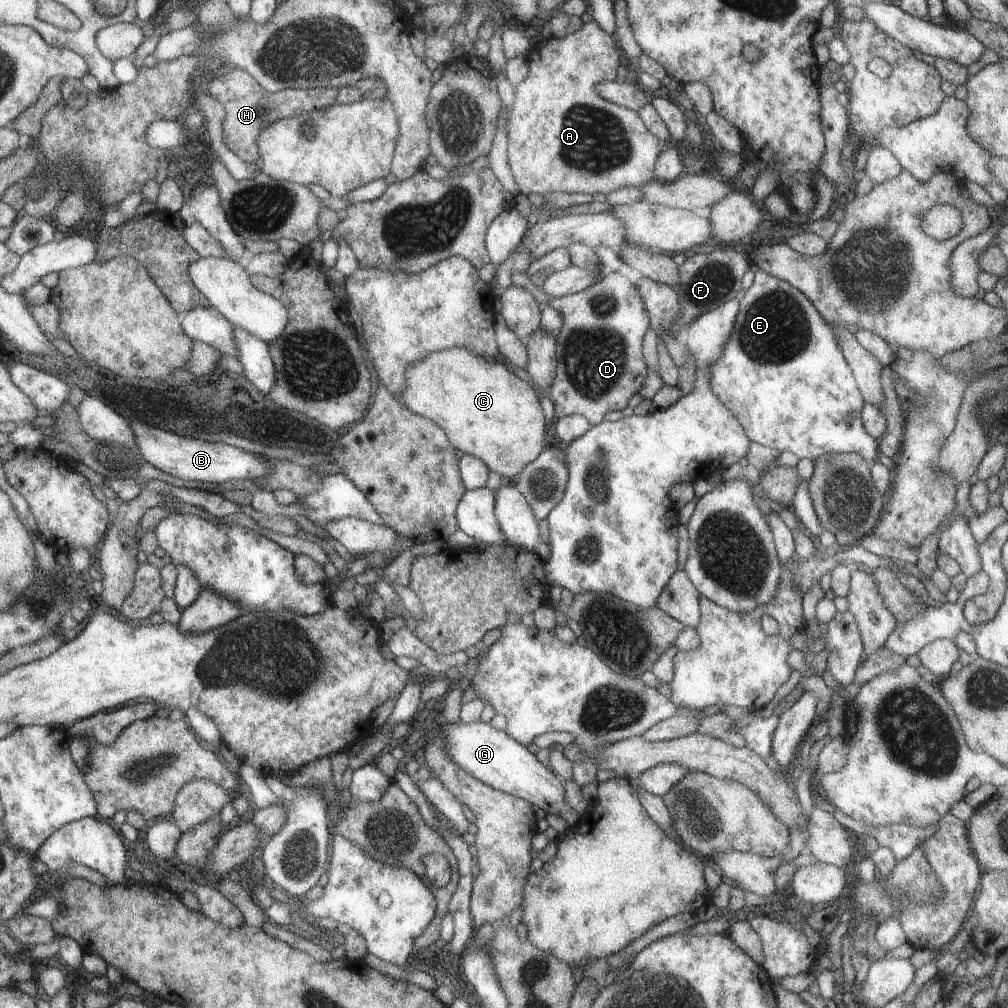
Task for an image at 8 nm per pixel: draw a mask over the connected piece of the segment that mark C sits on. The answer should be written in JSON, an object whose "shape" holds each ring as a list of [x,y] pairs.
{"shape":[[[466,348],[434,352],[406,370],[406,384],[406,390],[398,397],[401,404],[413,414],[436,422],[449,436],[454,447],[466,455],[480,458],[490,471],[502,476],[504,482],[513,480],[547,448],[546,418],[539,396],[536,396],[530,384],[520,380],[506,364],[502,364],[502,360],[496,360],[496,364],[488,364],[486,358]]]}

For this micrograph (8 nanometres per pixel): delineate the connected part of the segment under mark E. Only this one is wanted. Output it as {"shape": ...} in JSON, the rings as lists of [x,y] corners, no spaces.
{"shape":[[[755,269],[755,274],[752,286],[746,290],[744,298],[739,302],[734,330],[732,330],[728,342],[724,344],[722,354],[718,356],[716,362],[710,362],[710,366],[708,366],[710,368],[710,372],[708,372],[708,376],[710,376],[710,390],[734,414],[736,420],[740,421],[751,442],[778,450],[780,453],[785,451],[791,452],[800,459],[816,459],[828,453],[855,453],[860,454],[868,462],[877,462],[880,456],[878,440],[866,433],[861,418],[861,413],[866,403],[863,401],[862,394],[854,380],[852,370],[850,370],[850,366],[846,362],[840,346],[838,346],[834,330],[824,321],[812,302],[800,290],[791,286],[788,282],[768,275],[762,270]]]}

